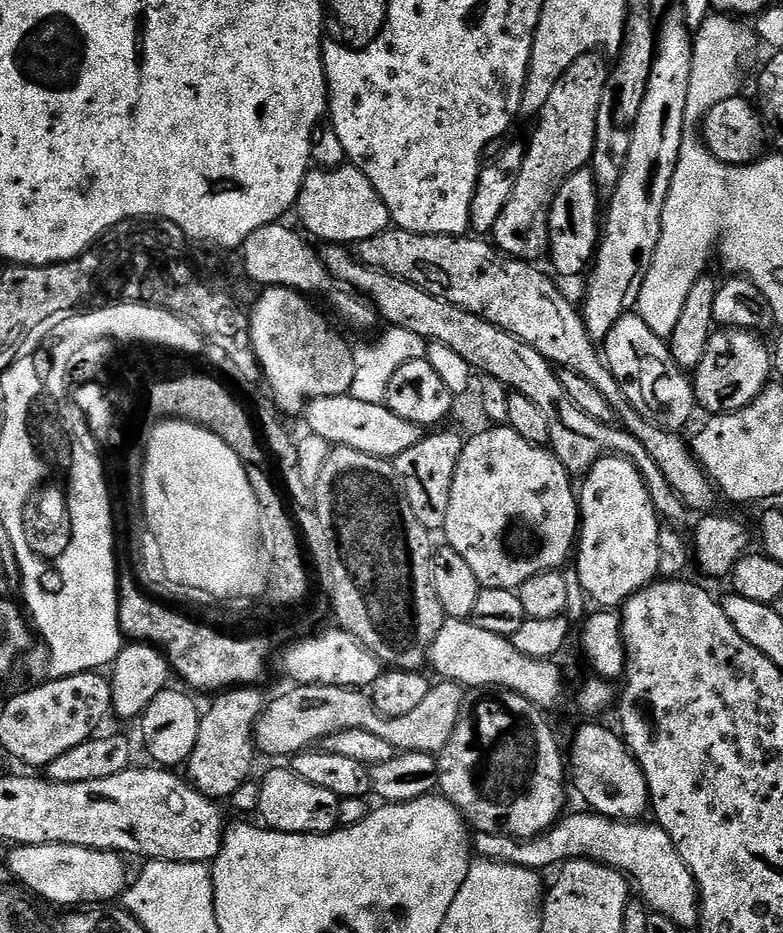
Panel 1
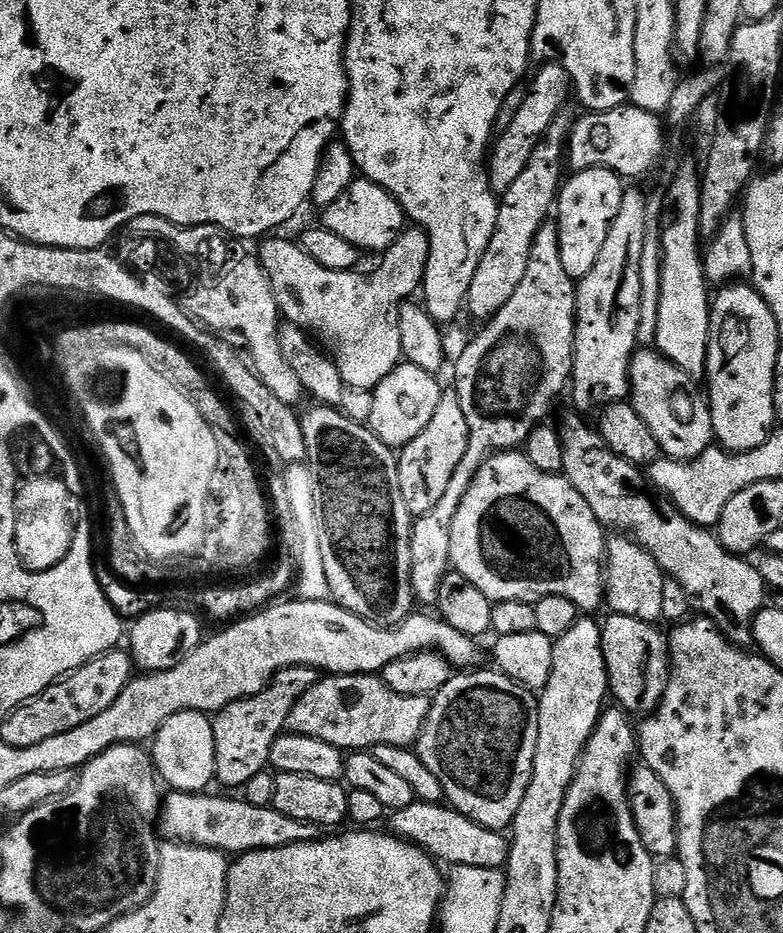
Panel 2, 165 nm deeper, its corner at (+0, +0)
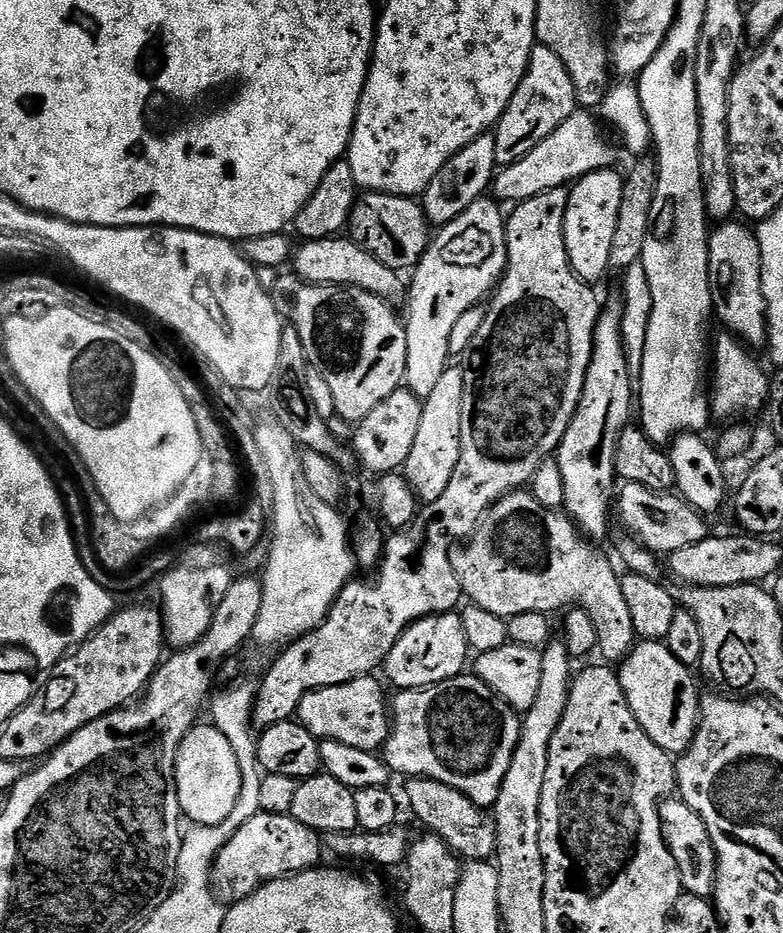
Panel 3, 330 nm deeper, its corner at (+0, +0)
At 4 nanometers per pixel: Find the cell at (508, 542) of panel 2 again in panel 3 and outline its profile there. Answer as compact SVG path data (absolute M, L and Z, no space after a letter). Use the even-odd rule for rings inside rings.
M517 490L508 492L497 504L493 504L476 525L467 543L463 547L453 547L448 557L460 583L461 593L471 603L482 606L482 610L490 610L490 614L507 618L531 612L552 614L555 608L564 610L572 605L584 608L586 614L594 618L598 656L604 659L601 661L616 666L636 647L638 637L634 630L634 618L630 618L630 606L626 606L626 598L622 594L621 577L616 576L611 562L595 547L599 548L585 539L563 511L542 506L531 491Z

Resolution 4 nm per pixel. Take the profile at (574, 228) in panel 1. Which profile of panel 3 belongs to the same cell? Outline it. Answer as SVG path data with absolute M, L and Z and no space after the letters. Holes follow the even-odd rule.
M615 167L603 168L597 172L586 174L582 179L571 185L566 206L566 222L564 223L564 237L566 238L566 254L570 258L570 266L574 274L585 284L599 285L599 280L610 272L610 245L614 242L614 229L618 227L618 210L622 207L622 190L624 176L616 173Z

